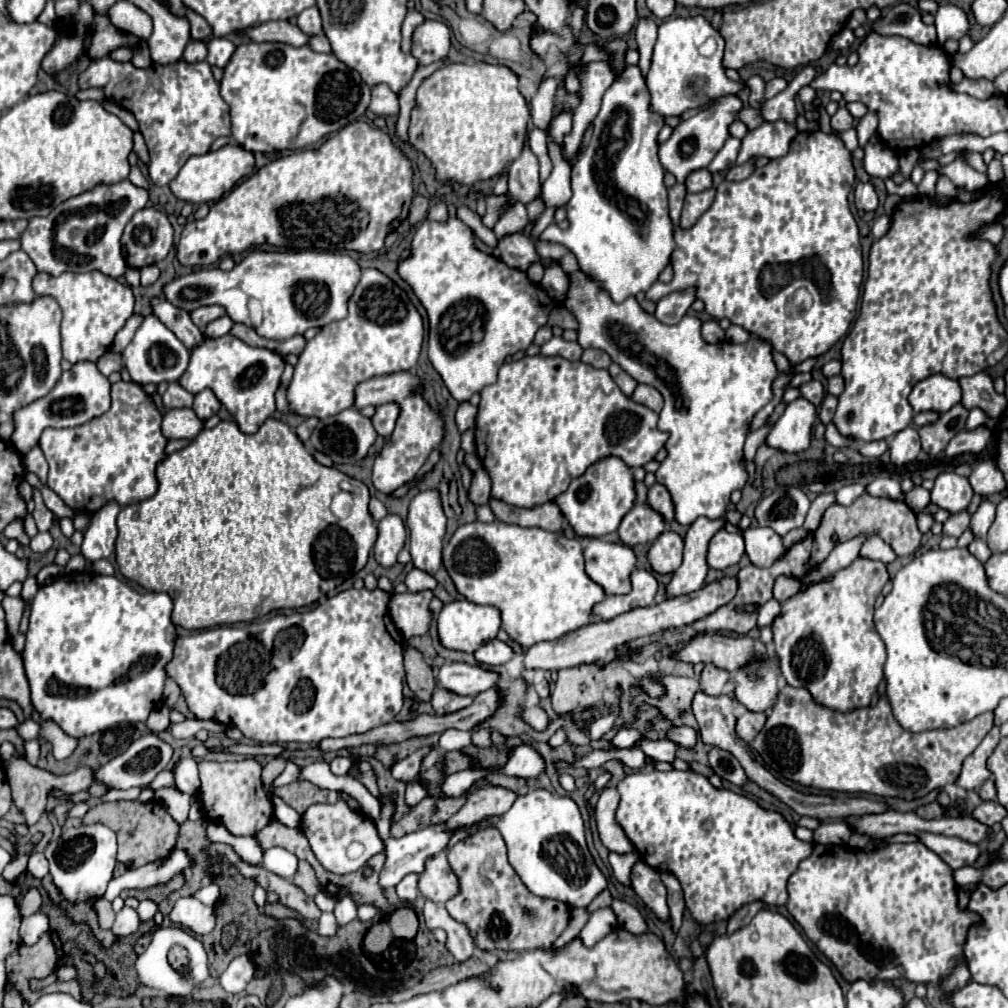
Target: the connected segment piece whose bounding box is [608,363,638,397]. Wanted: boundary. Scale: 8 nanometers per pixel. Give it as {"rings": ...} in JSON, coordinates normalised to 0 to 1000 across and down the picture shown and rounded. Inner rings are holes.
{"rings":[[[607,360],[605,364],[603,364],[603,368],[605,368],[605,372],[609,374],[609,378],[611,378],[611,382],[617,386],[617,390],[621,390],[623,394],[629,390],[629,386],[633,384],[633,378],[629,378],[615,362],[611,362],[611,360]]]}

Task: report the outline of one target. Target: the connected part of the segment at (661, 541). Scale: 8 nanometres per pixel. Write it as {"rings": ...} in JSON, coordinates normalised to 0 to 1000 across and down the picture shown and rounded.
{"rings":[[[659,527],[645,543],[643,557],[655,570],[669,568],[677,561],[677,533],[669,527]]]}

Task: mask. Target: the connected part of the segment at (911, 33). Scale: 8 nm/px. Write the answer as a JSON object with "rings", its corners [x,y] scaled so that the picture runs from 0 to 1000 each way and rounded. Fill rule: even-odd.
{"rings":[[[891,3],[881,9],[875,17],[865,23],[865,29],[875,35],[895,35],[905,39],[913,45],[927,45],[929,43],[929,29],[927,25],[917,25],[911,7],[903,3]]]}

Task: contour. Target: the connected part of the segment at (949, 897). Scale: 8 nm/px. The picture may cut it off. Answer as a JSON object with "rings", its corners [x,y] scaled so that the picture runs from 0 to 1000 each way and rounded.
{"rings":[[[887,836],[887,838],[879,838],[875,842],[867,842],[867,844],[849,844],[849,842],[831,840],[831,838],[810,838],[806,848],[792,858],[790,866],[784,868],[782,888],[784,888],[784,892],[782,892],[780,900],[782,900],[784,908],[798,922],[798,926],[812,939],[812,943],[817,945],[829,957],[829,961],[835,965],[835,969],[841,975],[847,975],[849,971],[861,971],[861,973],[863,971],[879,971],[879,973],[901,971],[901,973],[909,973],[909,975],[933,977],[933,967],[942,967],[942,963],[948,959],[950,951],[956,951],[954,938],[958,934],[958,924],[964,916],[970,914],[970,910],[966,910],[966,906],[950,902],[948,876],[944,872],[944,862],[929,846],[919,842],[915,836]]]}

